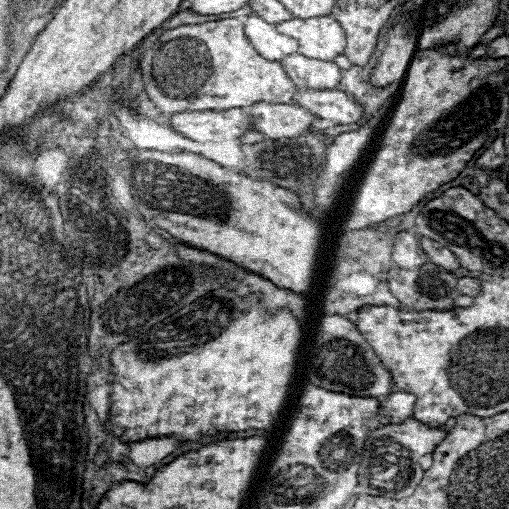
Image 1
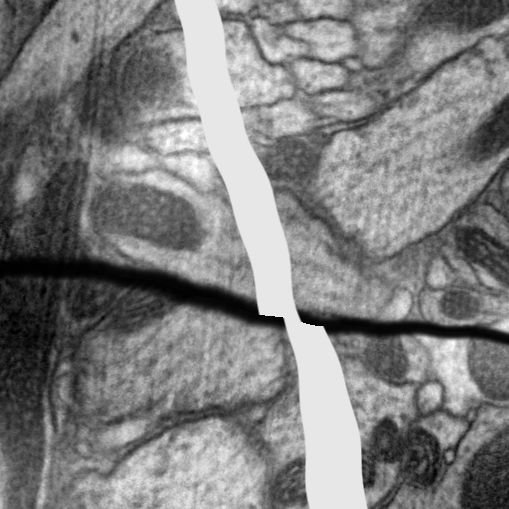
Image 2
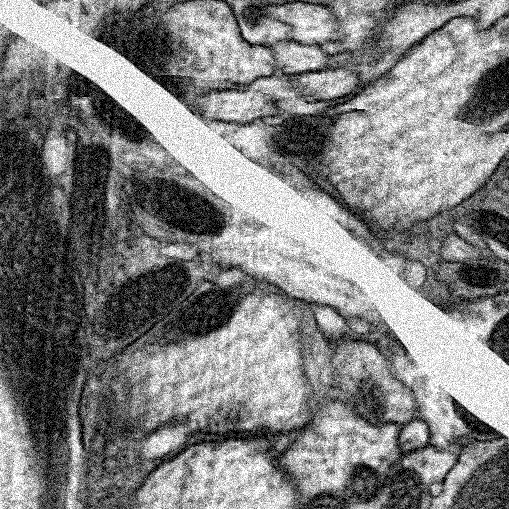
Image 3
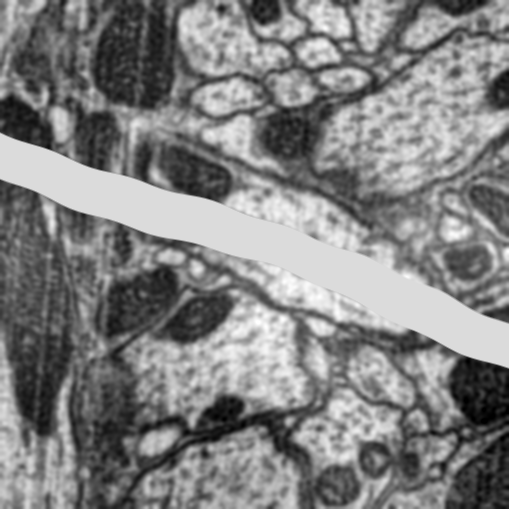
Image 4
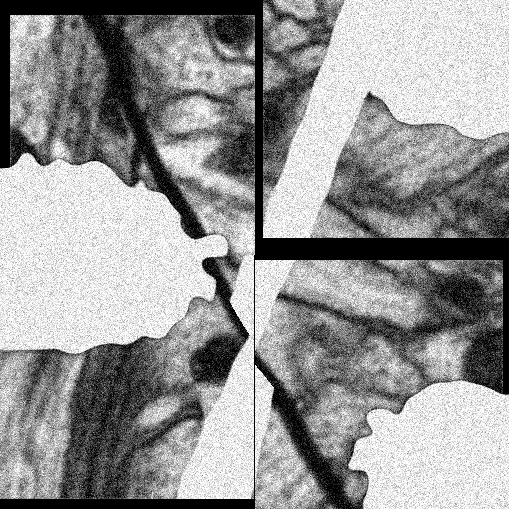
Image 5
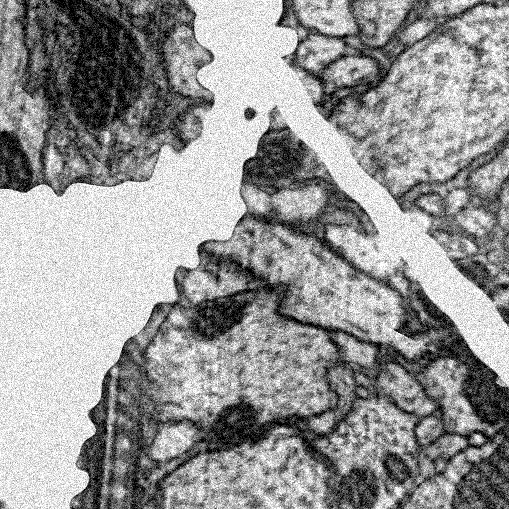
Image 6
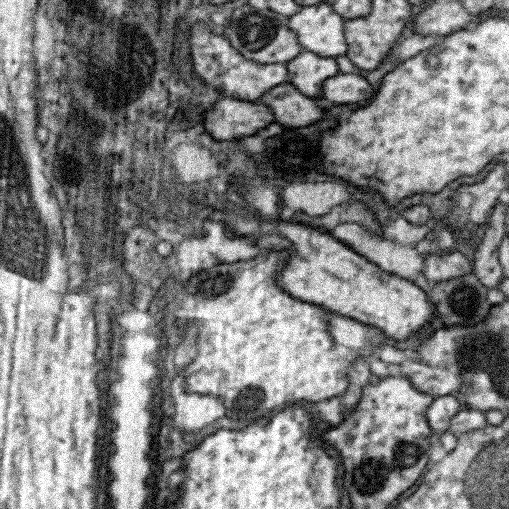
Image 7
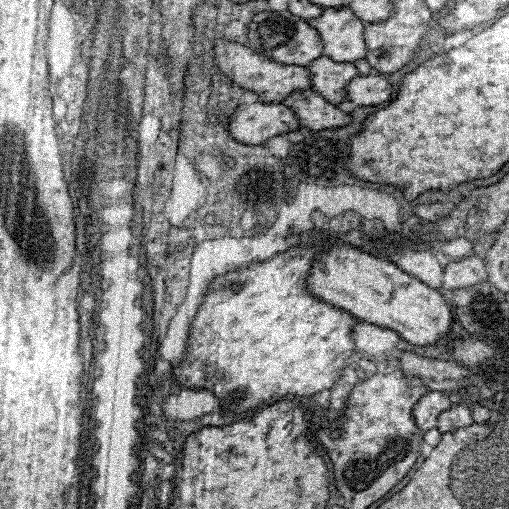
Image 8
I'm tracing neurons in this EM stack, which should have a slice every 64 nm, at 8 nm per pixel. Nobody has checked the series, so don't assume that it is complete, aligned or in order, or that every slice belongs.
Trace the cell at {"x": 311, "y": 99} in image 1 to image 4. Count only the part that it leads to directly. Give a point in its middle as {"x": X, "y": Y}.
{"x": 345, "y": 80}

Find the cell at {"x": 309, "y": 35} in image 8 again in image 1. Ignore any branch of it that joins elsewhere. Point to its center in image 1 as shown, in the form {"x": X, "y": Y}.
{"x": 272, "y": 46}

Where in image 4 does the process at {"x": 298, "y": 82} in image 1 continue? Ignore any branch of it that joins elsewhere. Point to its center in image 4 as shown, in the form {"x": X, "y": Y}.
{"x": 316, "y": 51}

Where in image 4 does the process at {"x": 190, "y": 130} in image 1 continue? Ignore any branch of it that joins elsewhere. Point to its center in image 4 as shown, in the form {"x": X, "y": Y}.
{"x": 220, "y": 99}

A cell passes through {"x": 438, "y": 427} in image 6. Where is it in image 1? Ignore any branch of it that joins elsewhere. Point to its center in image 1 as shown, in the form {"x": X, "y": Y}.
{"x": 398, "y": 406}

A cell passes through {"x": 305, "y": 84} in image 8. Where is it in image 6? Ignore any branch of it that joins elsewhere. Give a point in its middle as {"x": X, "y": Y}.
{"x": 191, "y": 70}

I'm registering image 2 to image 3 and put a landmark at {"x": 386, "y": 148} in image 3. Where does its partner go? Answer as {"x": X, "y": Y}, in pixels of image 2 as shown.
{"x": 381, "y": 167}

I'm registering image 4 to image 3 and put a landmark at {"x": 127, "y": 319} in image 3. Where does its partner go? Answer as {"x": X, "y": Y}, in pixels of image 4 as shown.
{"x": 116, "y": 324}

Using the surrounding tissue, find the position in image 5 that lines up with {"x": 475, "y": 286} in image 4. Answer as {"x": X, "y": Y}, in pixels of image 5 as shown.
{"x": 467, "y": 309}

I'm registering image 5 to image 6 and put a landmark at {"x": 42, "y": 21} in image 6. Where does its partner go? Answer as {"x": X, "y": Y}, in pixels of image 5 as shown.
{"x": 79, "y": 38}

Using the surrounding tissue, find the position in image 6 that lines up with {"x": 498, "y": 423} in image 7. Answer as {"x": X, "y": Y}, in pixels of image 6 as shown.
{"x": 484, "y": 443}

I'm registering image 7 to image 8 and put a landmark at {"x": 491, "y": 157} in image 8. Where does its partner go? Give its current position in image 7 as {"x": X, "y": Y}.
{"x": 476, "y": 155}

